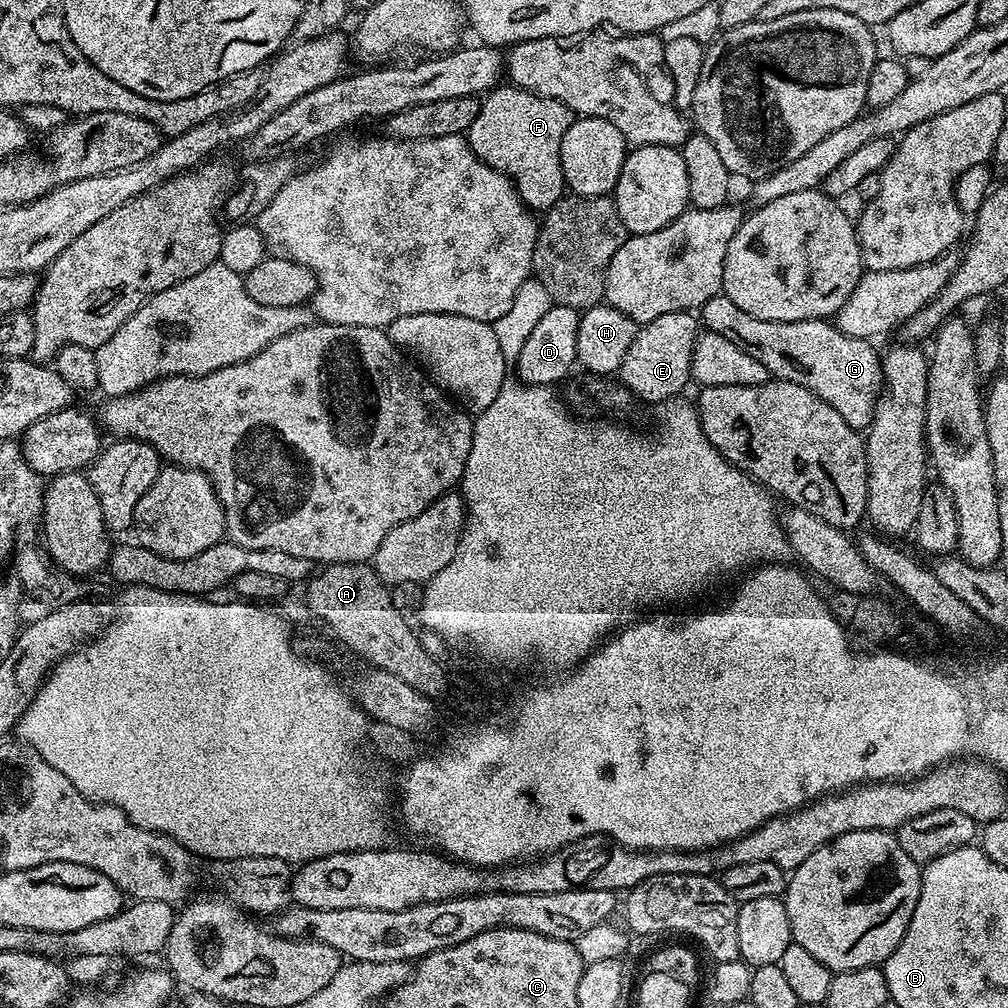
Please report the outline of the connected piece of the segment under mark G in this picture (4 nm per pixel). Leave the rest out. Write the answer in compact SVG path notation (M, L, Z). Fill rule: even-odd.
M723 294L706 301L698 309L698 316L707 331L722 334L738 350L746 350L750 358L762 362L769 377L806 386L806 390L818 394L822 402L834 406L846 418L850 427L864 430L872 423L876 401L885 385L882 356L872 349L873 341L850 338L827 319L778 322L754 318Z

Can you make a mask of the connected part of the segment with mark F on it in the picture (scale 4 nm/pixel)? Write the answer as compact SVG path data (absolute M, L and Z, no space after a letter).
M497 86L480 100L478 118L470 122L466 133L468 145L476 157L486 166L504 172L512 179L516 189L524 197L527 208L543 214L554 207L566 195L566 185L562 174L562 137L570 130L574 119L573 112L562 102L549 96L539 96L515 86Z

